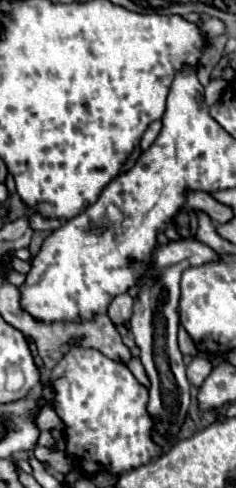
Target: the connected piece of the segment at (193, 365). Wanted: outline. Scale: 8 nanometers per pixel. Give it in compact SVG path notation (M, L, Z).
M193 357L193 361L187 365L187 379L193 387L201 387L201 383L207 379L211 373L211 361L207 357Z

